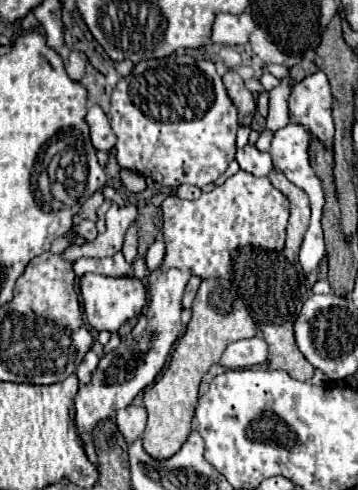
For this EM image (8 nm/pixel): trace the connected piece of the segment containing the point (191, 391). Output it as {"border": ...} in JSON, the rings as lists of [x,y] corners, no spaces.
{"border":[[[203,279],[193,301],[193,317],[183,333],[179,345],[171,355],[169,367],[163,375],[143,393],[143,403],[149,413],[147,429],[143,435],[143,447],[151,457],[165,459],[175,455],[191,433],[191,421],[197,405],[197,393],[201,377],[215,365],[225,347],[237,339],[249,339],[257,335],[257,327],[245,309],[237,289],[227,279]]]}

